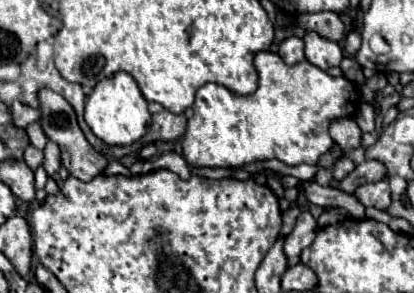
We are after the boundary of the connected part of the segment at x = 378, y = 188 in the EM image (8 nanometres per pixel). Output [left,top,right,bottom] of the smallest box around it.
[355,178,391,210]

